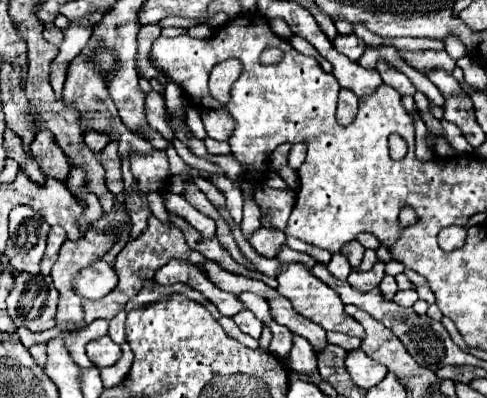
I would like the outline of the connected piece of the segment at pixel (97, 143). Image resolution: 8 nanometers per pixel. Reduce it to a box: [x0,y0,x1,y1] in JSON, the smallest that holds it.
[84,131,110,155]

